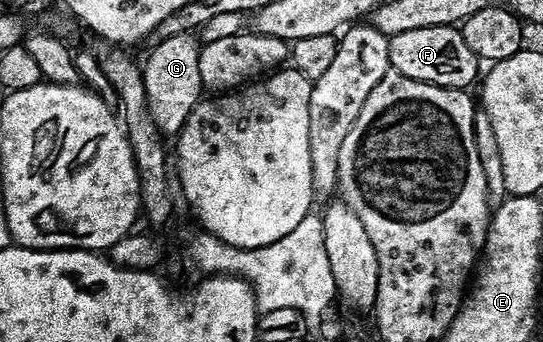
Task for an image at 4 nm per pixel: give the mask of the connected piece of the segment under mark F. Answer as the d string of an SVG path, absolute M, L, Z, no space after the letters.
M448 24L423 26L423 30L406 30L404 34L390 36L389 66L392 71L419 82L431 82L444 88L468 89L469 83L478 79L479 61L471 46L467 46L460 27Z

